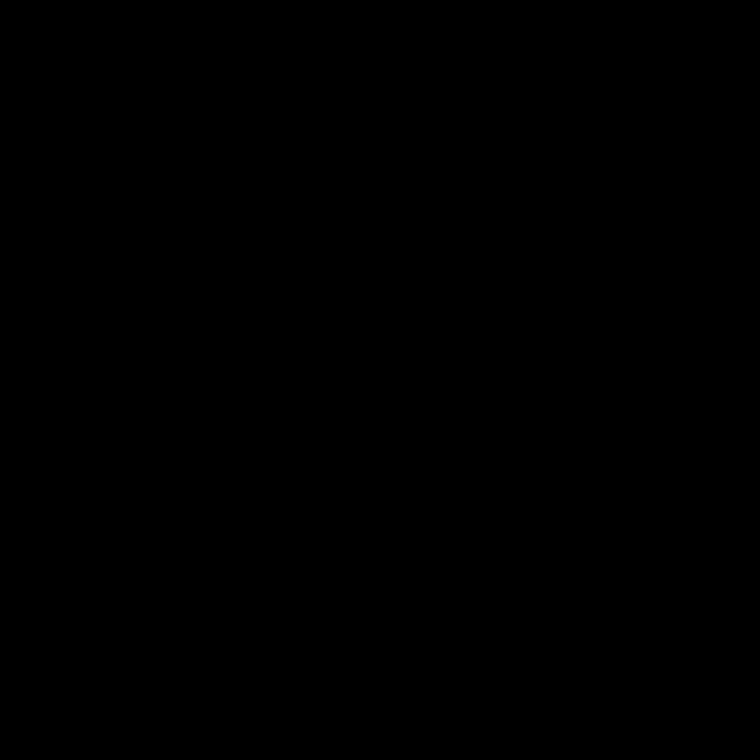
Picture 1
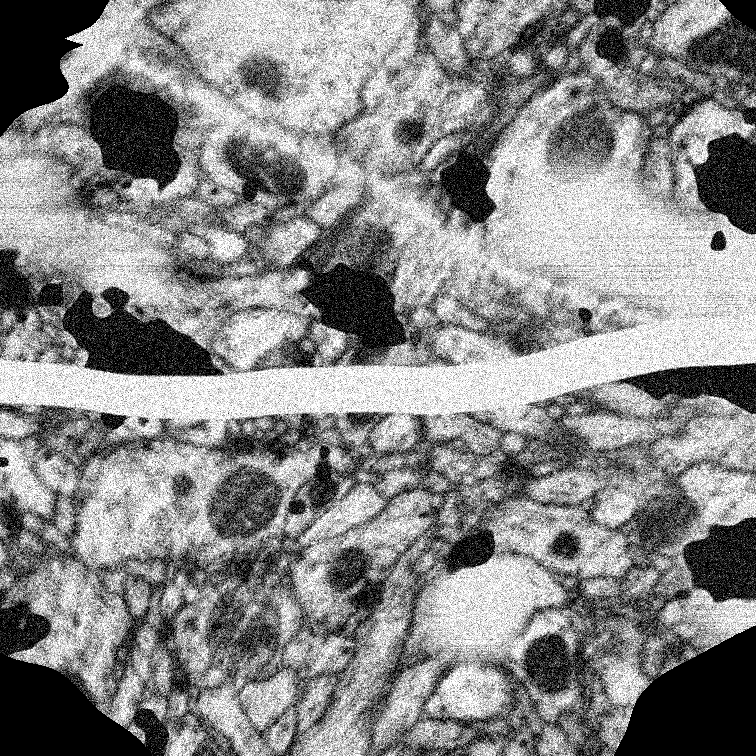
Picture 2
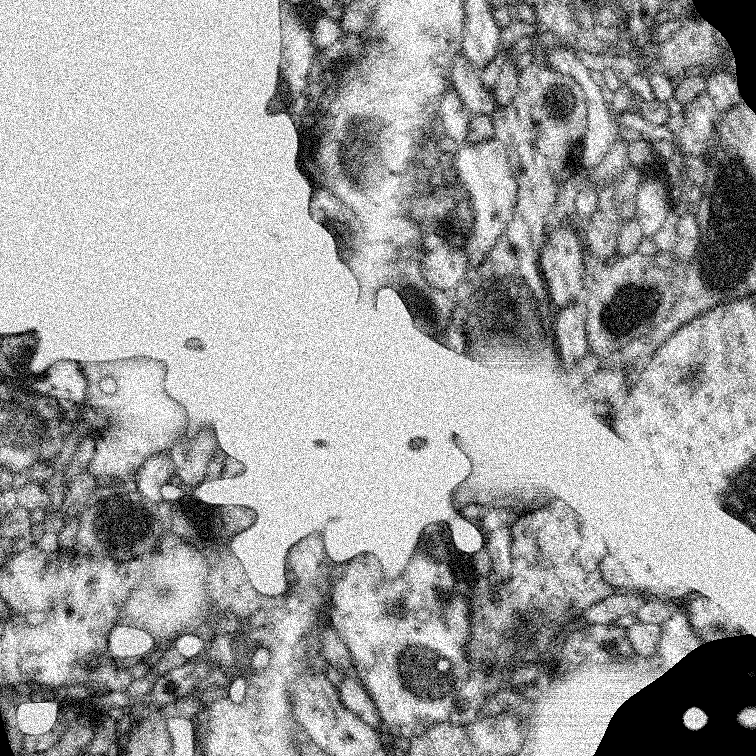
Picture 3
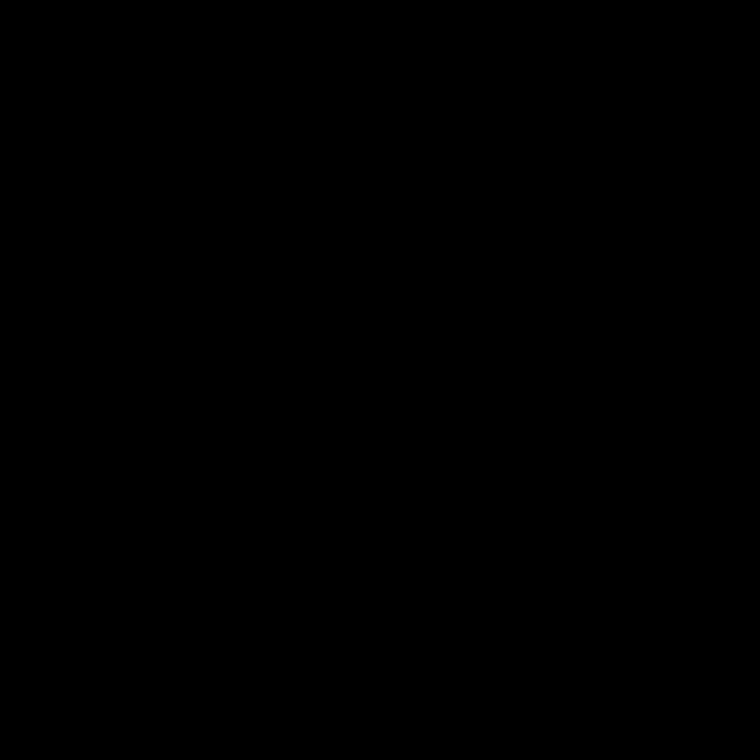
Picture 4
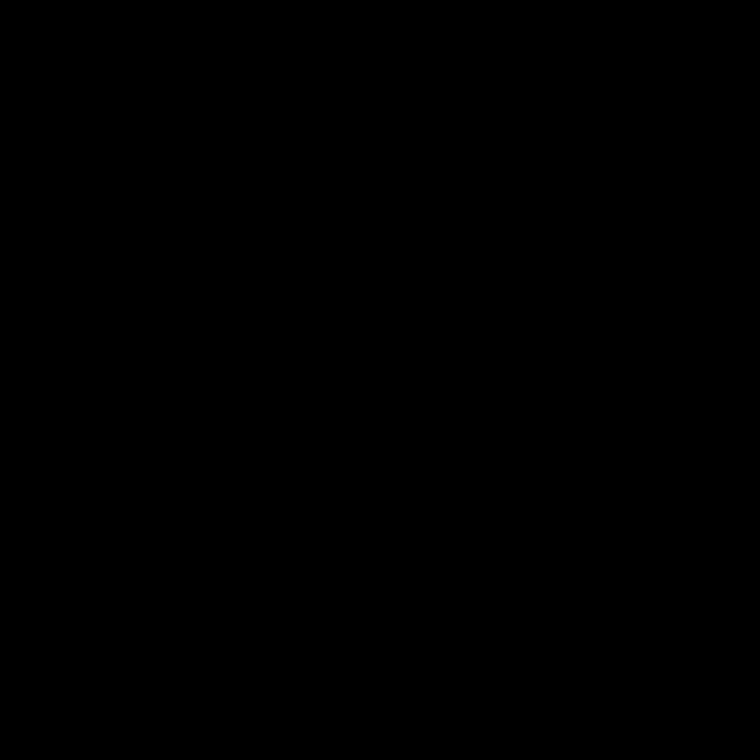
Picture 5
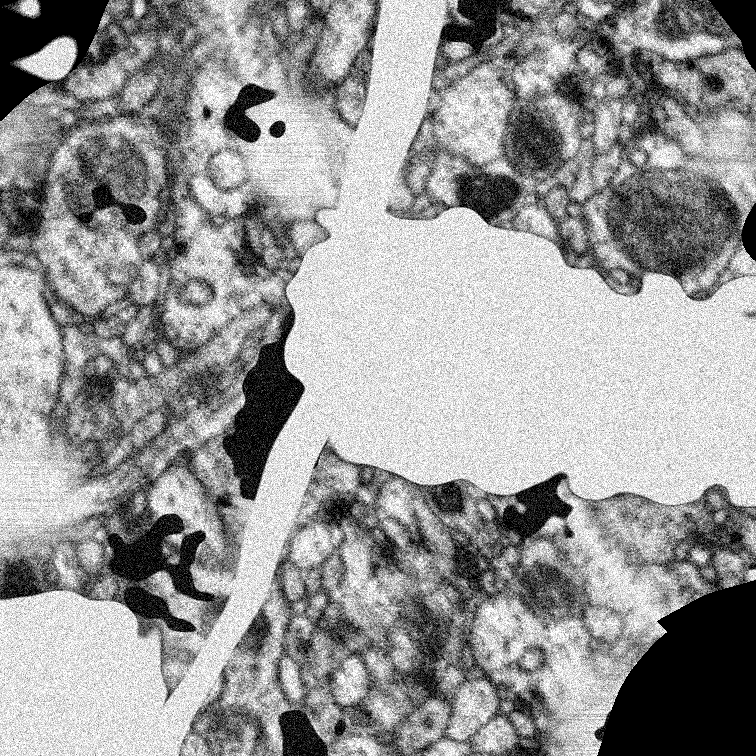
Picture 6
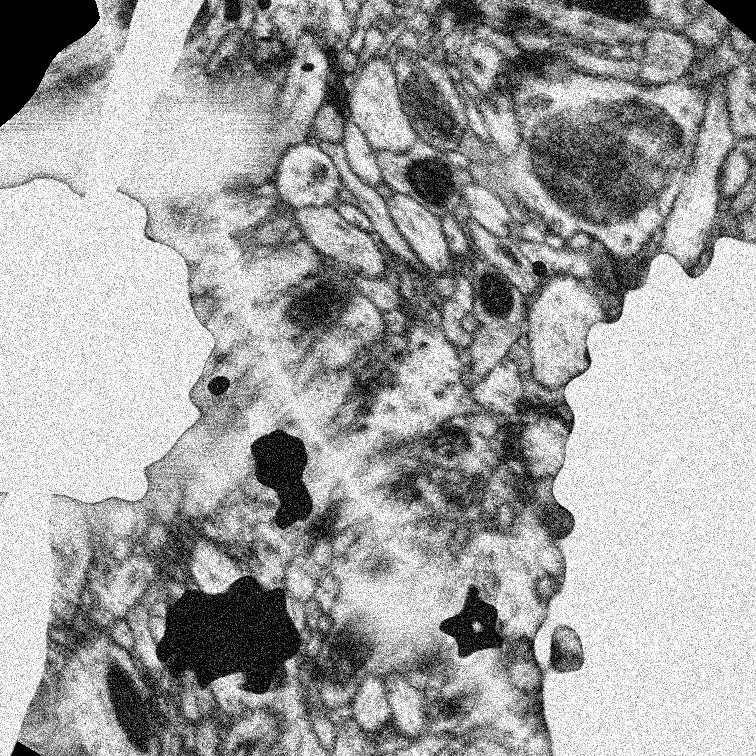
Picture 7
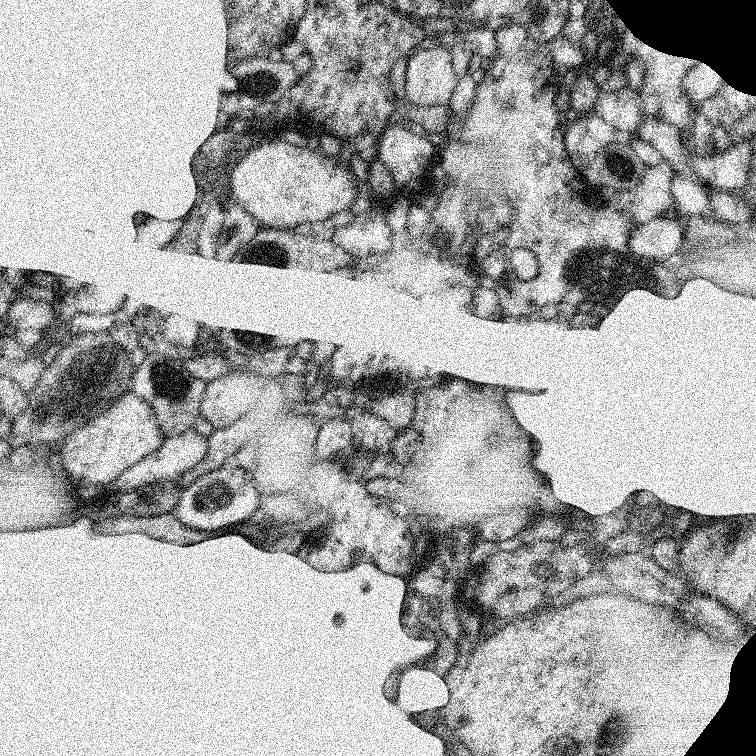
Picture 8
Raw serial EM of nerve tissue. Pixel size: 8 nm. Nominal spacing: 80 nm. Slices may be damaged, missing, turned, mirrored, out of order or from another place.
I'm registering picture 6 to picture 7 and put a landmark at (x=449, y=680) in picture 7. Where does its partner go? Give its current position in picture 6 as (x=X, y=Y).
(x=432, y=691)

